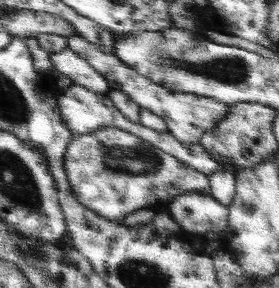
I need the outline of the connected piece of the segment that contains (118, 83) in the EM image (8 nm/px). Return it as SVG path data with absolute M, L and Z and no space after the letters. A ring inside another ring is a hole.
M70 35L66 37L68 48L74 51L86 60L96 71L103 74L109 83L110 91L118 90L130 96L141 108L152 111L154 115L162 117L167 123L167 131L169 131L182 144L190 145L199 142L203 133L212 131L216 127L218 121L222 121L226 117L226 113L230 111L230 104L215 100L213 97L196 96L193 93L184 93L176 90L169 90L150 78L144 77L141 73L123 64L113 53L102 51L94 43L90 43L87 39L78 35Z

